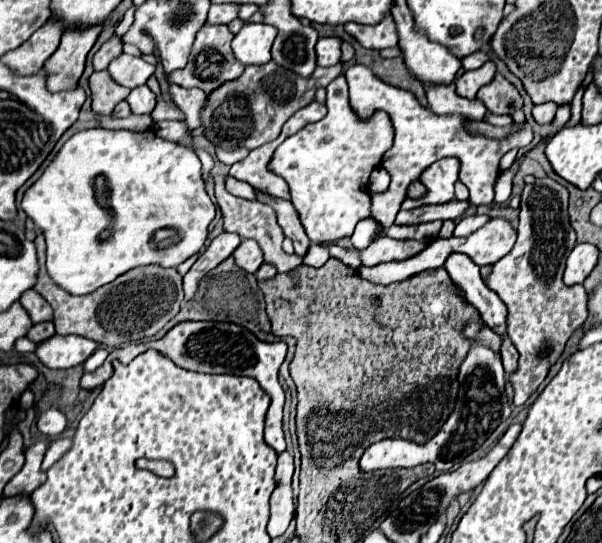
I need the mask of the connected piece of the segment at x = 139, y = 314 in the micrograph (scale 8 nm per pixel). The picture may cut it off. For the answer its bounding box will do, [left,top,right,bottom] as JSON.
[35,235,183,347]

